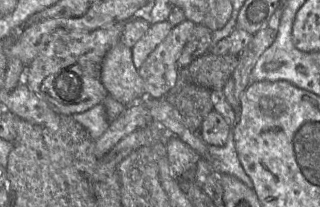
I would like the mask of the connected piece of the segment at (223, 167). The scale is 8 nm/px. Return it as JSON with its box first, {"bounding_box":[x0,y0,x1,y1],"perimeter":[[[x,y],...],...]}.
{"bounding_box":[203,128,253,189],"perimeter":[[[232,128],[228,133],[227,142],[224,146],[218,147],[207,145],[207,154],[203,159],[206,159],[210,163],[214,173],[234,176],[247,187],[253,189],[253,183],[245,173],[238,159]]]}

